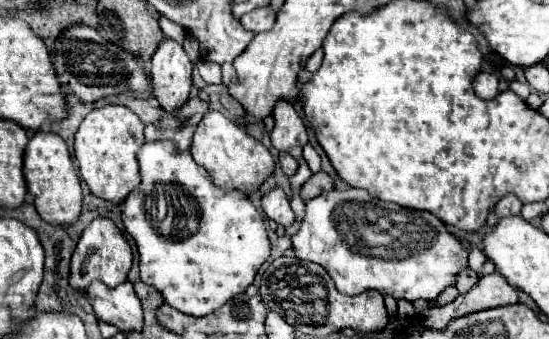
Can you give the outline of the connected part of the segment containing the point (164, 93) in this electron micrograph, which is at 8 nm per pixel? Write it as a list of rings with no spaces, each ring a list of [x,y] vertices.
[[[164,38],[152,56],[150,70],[154,96],[168,112],[178,110],[192,90],[192,62],[186,56],[182,44],[172,38]]]

